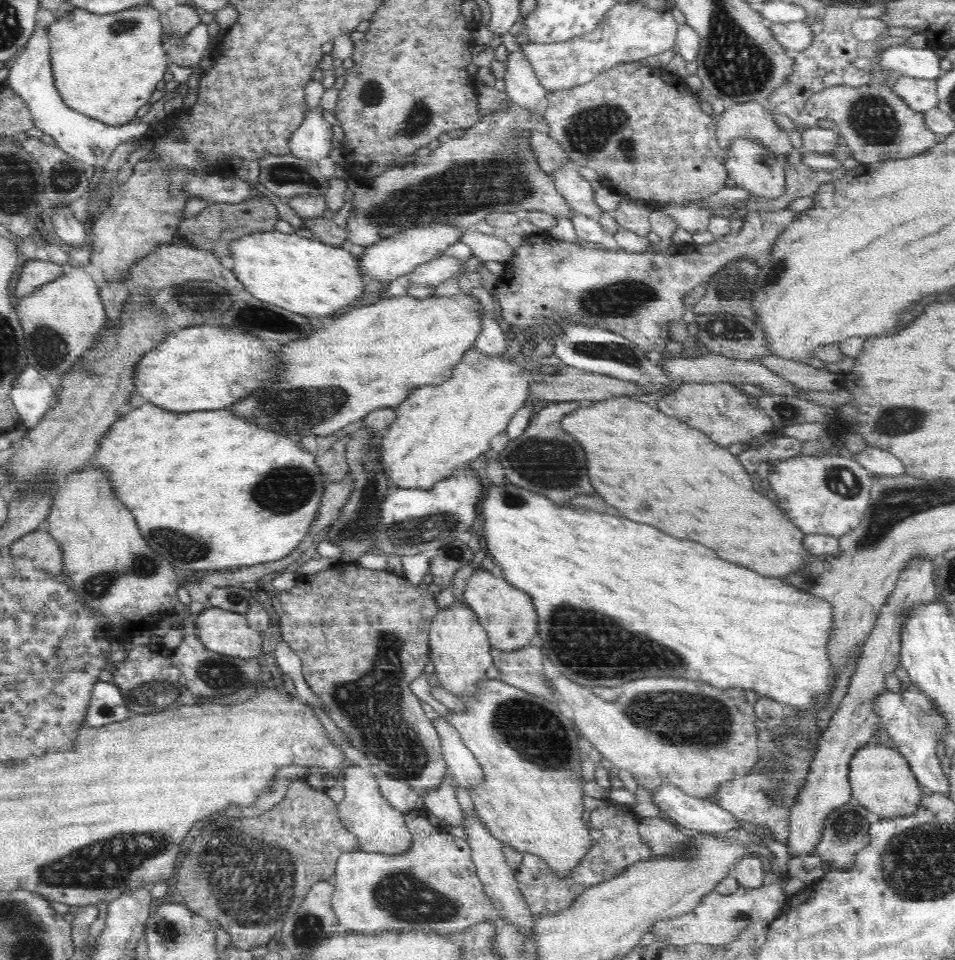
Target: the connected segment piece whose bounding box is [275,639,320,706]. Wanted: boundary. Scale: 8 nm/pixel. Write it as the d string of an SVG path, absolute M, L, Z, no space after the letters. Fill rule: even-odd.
M280 639L275 650L276 662L278 662L278 666L280 666L282 672L284 672L286 676L289 676L290 680L292 680L292 684L296 686L298 698L304 698L304 702L308 702L308 704L312 704L312 706L318 706L320 702L318 702L316 694L308 688L308 684L306 684L306 680L302 674L300 657L298 657L294 650L292 650L292 647L286 644L283 639L282 641Z

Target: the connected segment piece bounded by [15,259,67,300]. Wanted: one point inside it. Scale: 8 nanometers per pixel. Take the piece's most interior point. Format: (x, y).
(35, 273)

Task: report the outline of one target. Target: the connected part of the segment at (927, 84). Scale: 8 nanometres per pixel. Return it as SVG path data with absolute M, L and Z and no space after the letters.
M897 75L890 84L891 90L916 112L924 113L938 106L937 80Z

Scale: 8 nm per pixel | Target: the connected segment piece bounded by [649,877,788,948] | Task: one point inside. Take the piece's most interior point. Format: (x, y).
(718, 920)

